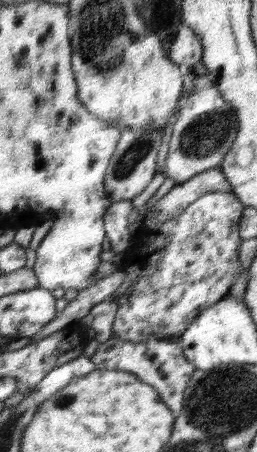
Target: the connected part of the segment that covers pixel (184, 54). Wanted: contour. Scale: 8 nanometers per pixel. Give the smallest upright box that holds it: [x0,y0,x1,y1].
[169,25,203,69]

